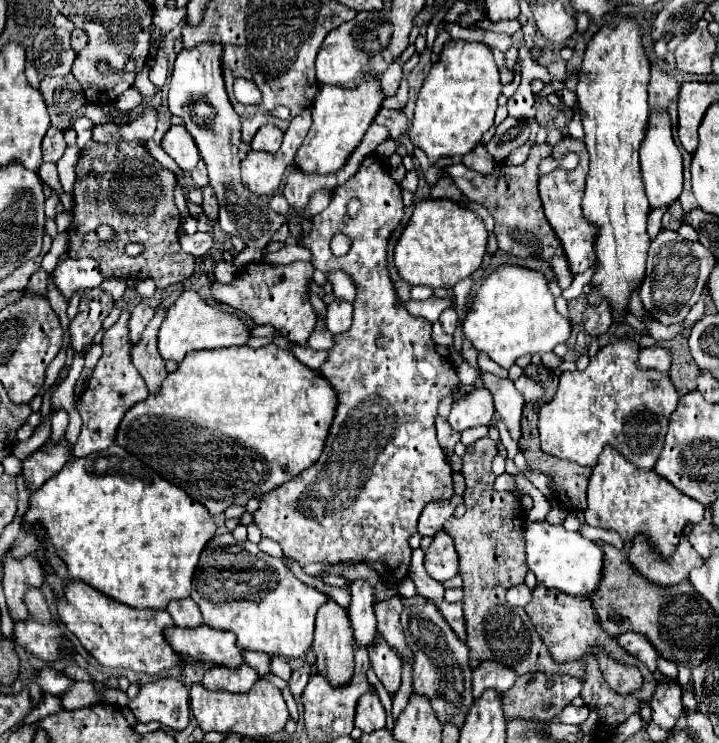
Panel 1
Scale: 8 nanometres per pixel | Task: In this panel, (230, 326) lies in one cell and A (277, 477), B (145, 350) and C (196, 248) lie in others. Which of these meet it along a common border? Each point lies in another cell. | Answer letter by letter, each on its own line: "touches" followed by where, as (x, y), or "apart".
A: touches (212, 349)
B: touches (157, 337)
C: apart

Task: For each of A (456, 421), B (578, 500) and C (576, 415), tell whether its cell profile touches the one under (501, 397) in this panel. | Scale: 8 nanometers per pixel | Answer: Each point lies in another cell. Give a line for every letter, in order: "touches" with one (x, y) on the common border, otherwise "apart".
A: touches (492, 399)
B: touches (520, 423)
C: apart

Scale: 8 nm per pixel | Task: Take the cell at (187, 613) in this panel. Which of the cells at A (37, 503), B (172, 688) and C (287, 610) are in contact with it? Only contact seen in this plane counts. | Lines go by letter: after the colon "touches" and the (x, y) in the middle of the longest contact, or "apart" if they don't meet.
A: touches (176, 599)
B: apart
C: touches (198, 607)

